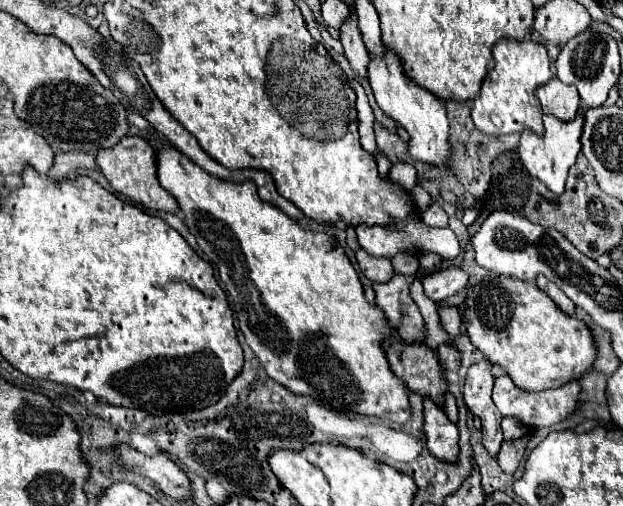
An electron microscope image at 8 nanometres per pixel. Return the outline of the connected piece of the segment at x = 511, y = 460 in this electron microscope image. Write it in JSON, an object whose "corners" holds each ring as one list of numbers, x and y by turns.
{"corners":[[531,433,515,439,515,441,503,441,501,445,501,451,497,455,497,461,499,461,499,467,507,473,507,475,513,475,517,469,519,469,519,463,525,455,525,447,527,443,531,441]]}

